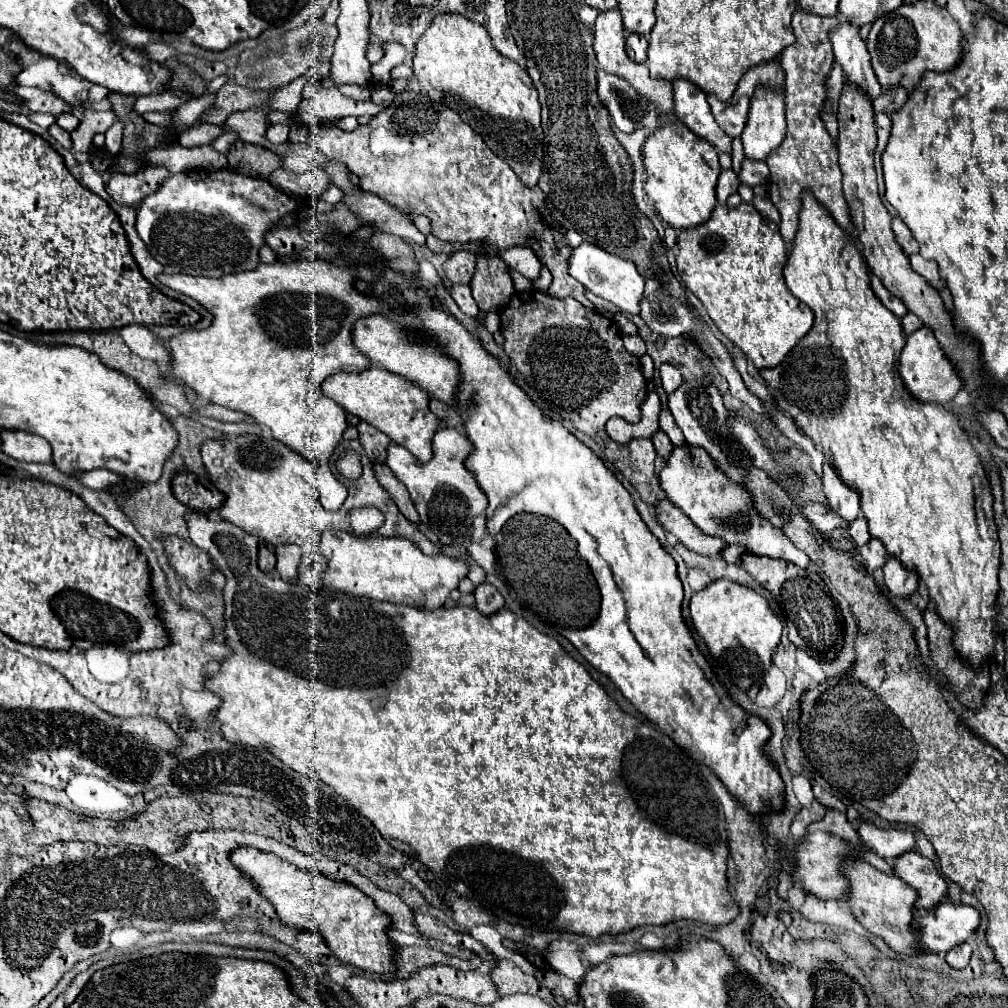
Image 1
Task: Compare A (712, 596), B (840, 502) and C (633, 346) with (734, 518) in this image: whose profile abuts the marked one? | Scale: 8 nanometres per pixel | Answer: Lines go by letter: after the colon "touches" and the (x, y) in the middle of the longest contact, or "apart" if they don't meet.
A: apart
B: apart
C: apart

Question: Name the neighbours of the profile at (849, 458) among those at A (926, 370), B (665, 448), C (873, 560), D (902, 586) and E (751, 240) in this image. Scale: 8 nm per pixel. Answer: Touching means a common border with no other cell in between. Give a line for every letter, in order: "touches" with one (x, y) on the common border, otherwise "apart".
A: touches (907, 387)
B: apart
C: touches (883, 544)
D: touches (906, 567)
E: touches (803, 303)

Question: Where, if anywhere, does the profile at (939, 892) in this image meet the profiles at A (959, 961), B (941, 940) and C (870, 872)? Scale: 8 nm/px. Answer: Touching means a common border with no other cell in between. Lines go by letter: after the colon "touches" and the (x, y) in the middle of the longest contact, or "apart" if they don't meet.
A: apart
B: touches (932, 909)
C: touches (911, 887)

